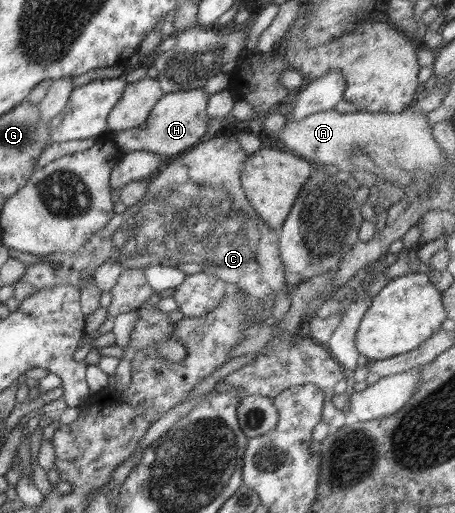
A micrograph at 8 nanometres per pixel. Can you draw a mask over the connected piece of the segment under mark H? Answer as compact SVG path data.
M203 88L174 91L162 94L147 117L145 129L132 128L115 133L113 143L121 154L147 151L162 158L171 159L197 146L207 131L206 107L209 93Z

